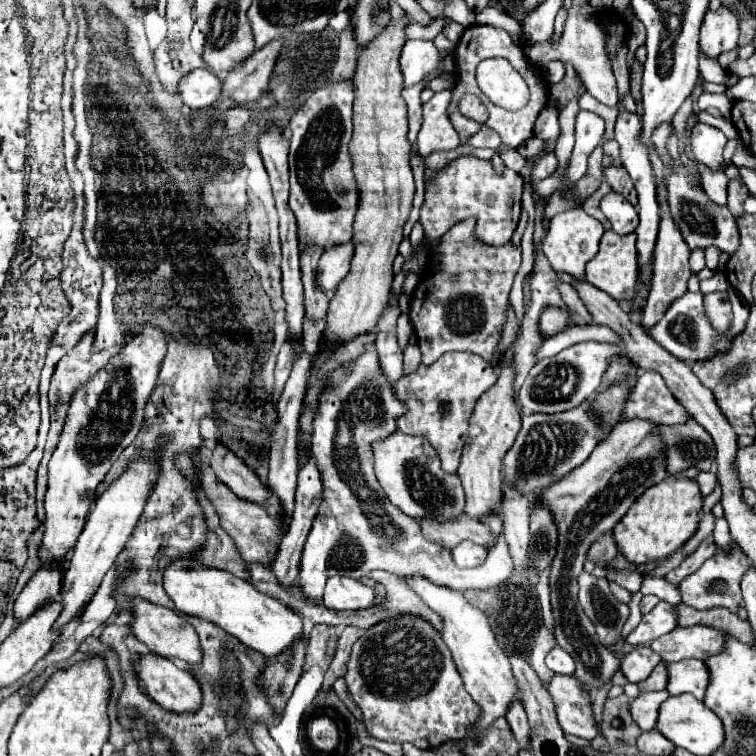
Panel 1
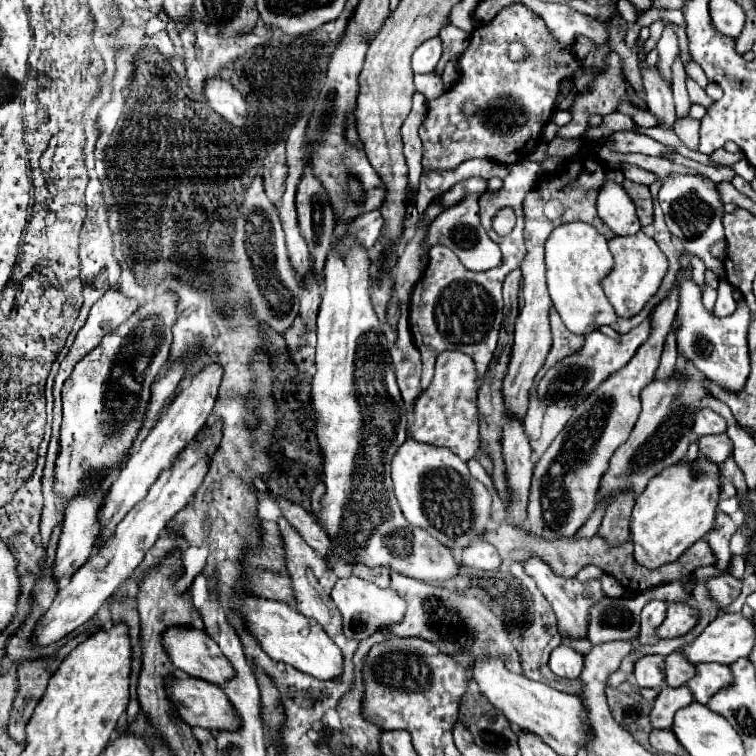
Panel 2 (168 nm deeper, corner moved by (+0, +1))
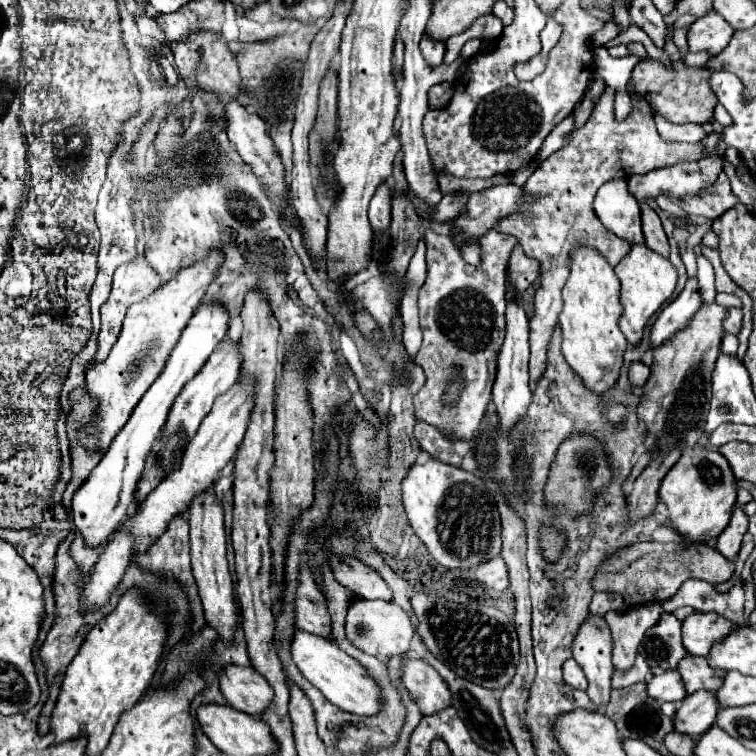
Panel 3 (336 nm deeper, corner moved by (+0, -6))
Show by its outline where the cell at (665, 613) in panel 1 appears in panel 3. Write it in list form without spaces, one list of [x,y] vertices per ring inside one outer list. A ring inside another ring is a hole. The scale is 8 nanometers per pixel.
[[[693,612],[683,620],[681,638],[683,646],[693,656],[707,656],[711,646],[725,638],[733,628],[733,622],[709,612]]]

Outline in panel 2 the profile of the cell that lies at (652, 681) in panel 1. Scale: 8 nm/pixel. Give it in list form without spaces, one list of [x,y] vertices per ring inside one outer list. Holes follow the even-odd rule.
[[[671,653],[665,667],[665,683],[669,687],[681,687],[695,675],[695,665],[685,659],[683,653]]]

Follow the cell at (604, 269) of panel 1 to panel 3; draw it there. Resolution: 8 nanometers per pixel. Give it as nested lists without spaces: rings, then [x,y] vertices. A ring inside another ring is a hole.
[[[635,244],[631,246],[631,252],[621,260],[621,264],[615,266],[615,274],[621,280],[621,306],[623,306],[619,328],[631,344],[637,344],[643,336],[643,328],[651,318],[651,314],[655,314],[661,308],[661,304],[673,294],[677,284],[677,272],[667,258],[649,250],[647,246]]]

